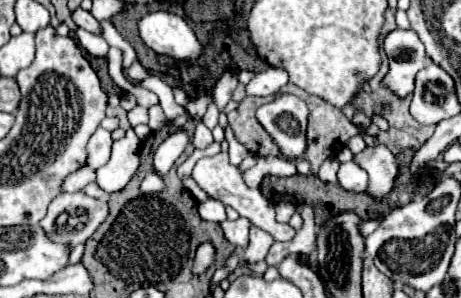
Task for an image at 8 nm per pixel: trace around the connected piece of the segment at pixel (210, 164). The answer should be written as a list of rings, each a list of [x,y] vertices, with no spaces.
[[[220,151],[212,157],[202,157],[196,161],[194,171],[192,171],[192,179],[198,183],[200,189],[204,189],[212,199],[222,201],[224,205],[236,209],[240,213],[240,217],[246,217],[254,227],[260,227],[264,231],[268,231],[276,241],[290,241],[294,237],[294,229],[288,223],[278,223],[276,221],[276,213],[274,213],[274,205],[262,197],[260,189],[250,189],[244,179],[242,173],[238,171],[238,167],[230,165],[228,161],[228,151]]]

